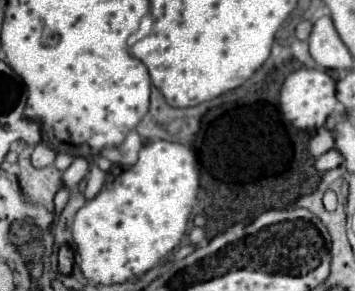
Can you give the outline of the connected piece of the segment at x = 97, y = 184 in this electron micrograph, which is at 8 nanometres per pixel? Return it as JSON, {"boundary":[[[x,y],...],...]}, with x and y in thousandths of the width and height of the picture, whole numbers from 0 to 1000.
{"boundary":[[[248,540],[248,553],[254,553],[254,601],[248,601],[248,622],[242,622],[237,677],[242,684],[259,684],[287,649],[287,629],[293,629],[299,595],[287,581],[276,581],[276,567],[265,560],[265,540]]]}

